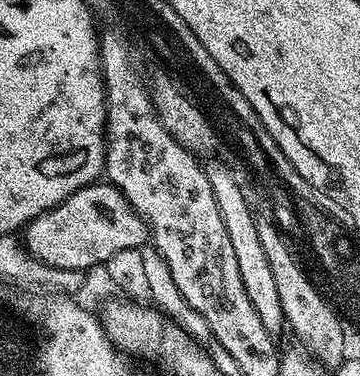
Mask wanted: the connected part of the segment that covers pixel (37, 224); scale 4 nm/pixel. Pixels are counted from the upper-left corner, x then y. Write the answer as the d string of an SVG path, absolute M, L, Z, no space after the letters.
M97 181L88 187L78 189L66 201L59 203L54 209L34 217L22 231L25 247L38 261L46 261L46 265L58 265L60 269L74 269L87 272L88 267L107 264L114 253L122 253L122 249L143 248L150 239L150 228L144 221L144 216L139 215L130 205L130 201L118 188L107 181Z

